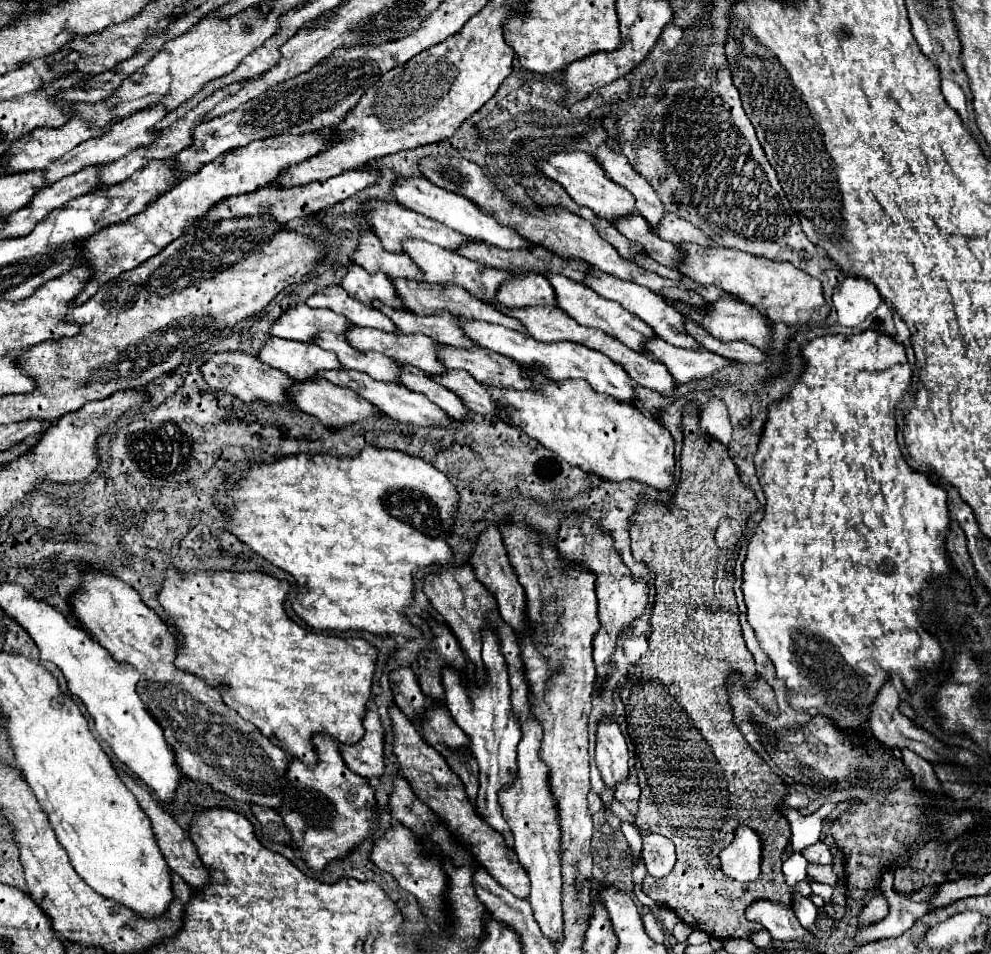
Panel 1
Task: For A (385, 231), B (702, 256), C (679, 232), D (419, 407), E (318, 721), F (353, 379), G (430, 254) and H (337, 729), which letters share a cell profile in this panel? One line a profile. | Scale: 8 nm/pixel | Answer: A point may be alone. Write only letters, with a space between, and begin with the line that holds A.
A
B
C
D F
E H
G

